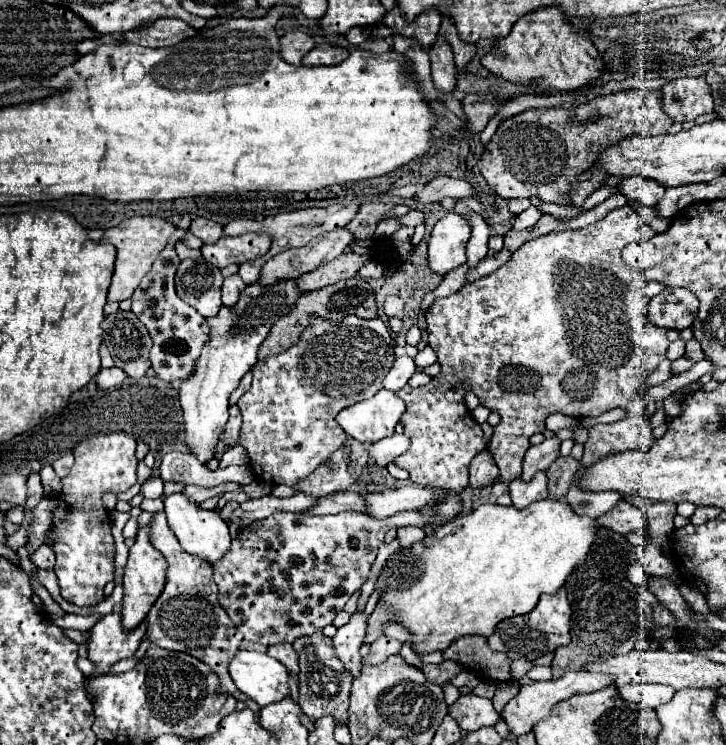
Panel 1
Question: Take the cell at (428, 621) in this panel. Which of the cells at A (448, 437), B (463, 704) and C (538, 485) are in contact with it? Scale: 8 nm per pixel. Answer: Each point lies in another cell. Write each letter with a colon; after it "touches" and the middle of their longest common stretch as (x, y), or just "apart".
A: touches (450, 519)
B: apart
C: touches (529, 504)

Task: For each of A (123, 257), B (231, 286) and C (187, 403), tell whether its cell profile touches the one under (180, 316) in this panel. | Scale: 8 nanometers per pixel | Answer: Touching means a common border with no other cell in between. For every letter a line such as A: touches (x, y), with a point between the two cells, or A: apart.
A: touches (152, 265)
B: apart
C: touches (200, 350)

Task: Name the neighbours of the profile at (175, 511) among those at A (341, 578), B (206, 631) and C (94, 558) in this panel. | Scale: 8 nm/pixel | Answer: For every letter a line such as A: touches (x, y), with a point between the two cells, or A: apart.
A: touches (224, 555)
B: touches (180, 545)
C: apart

